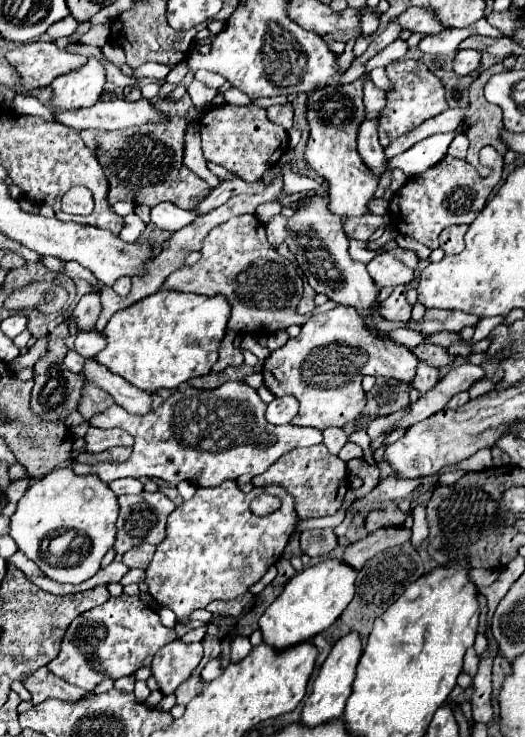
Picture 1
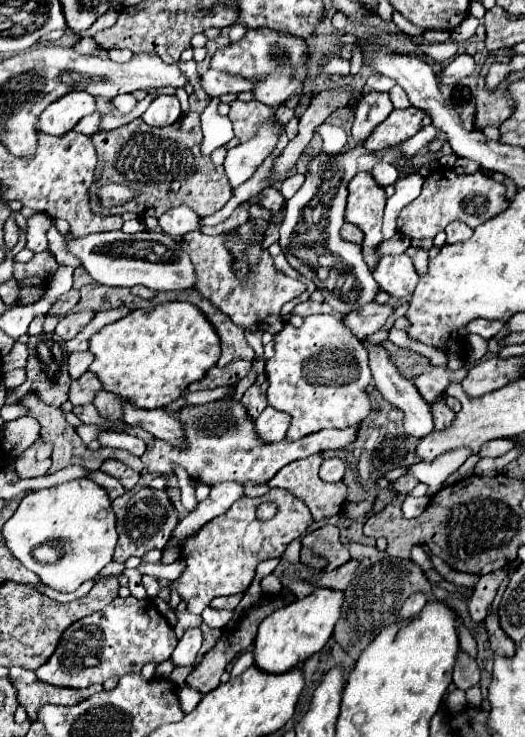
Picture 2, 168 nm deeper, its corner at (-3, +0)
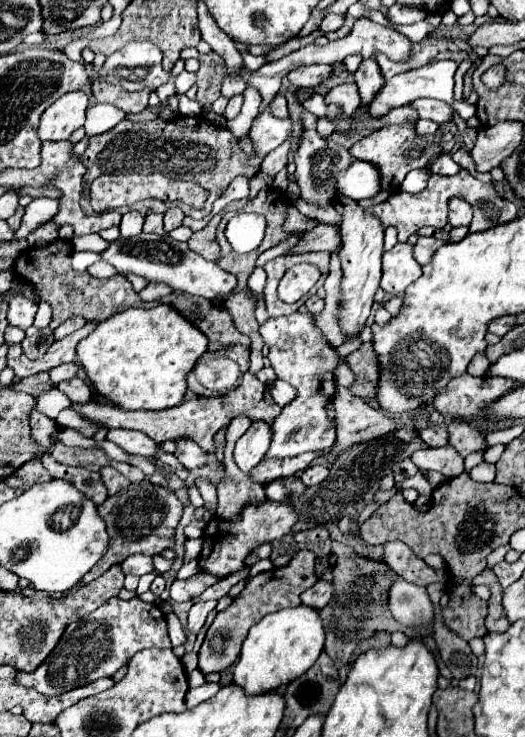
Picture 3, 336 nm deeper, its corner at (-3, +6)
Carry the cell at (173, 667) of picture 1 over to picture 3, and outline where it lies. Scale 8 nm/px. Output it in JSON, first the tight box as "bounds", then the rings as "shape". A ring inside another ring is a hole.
{"bounds":[187,601,217,633],"shape":[[[197,601],[197,603],[189,609],[189,623],[187,623],[189,633],[197,633],[197,631],[203,627],[209,611],[215,609],[215,605],[217,605],[217,601]]]}

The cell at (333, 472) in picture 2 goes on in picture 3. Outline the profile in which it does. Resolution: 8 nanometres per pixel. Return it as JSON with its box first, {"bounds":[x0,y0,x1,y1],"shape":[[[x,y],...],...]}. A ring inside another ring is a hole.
{"bounds":[301,463,329,487],"shape":[[[315,463],[315,465],[311,465],[309,469],[305,469],[305,471],[301,473],[301,481],[303,481],[307,487],[309,487],[309,485],[319,485],[323,479],[327,479],[327,475],[329,475],[327,467],[321,465],[321,463]]]}

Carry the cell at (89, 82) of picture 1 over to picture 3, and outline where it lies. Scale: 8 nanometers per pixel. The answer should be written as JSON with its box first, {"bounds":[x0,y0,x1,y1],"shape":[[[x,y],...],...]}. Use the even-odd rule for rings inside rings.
{"bounds":[39,91,89,141],"shape":[[[71,91],[61,95],[43,115],[39,123],[41,141],[67,141],[73,131],[83,127],[85,109],[89,107],[89,95],[83,91]]]}

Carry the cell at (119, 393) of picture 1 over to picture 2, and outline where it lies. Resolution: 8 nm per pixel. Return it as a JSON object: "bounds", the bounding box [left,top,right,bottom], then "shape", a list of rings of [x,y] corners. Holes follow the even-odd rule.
{"bounds":[123,401,183,445],"shape":[[[123,401],[123,421],[127,425],[137,425],[151,435],[169,441],[171,445],[181,445],[183,427],[171,417],[165,409],[133,409],[133,405],[125,405]]]}

